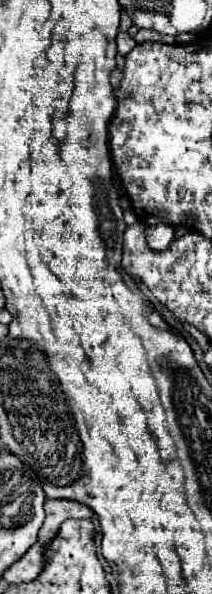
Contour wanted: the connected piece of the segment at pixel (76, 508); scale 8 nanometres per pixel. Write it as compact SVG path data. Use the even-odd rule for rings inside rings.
M46 500L44 510L46 510L46 520L38 532L40 544L48 544L48 540L52 540L52 536L58 532L60 524L64 520L94 516L94 512L88 506L84 506L80 502L72 502L72 500Z

